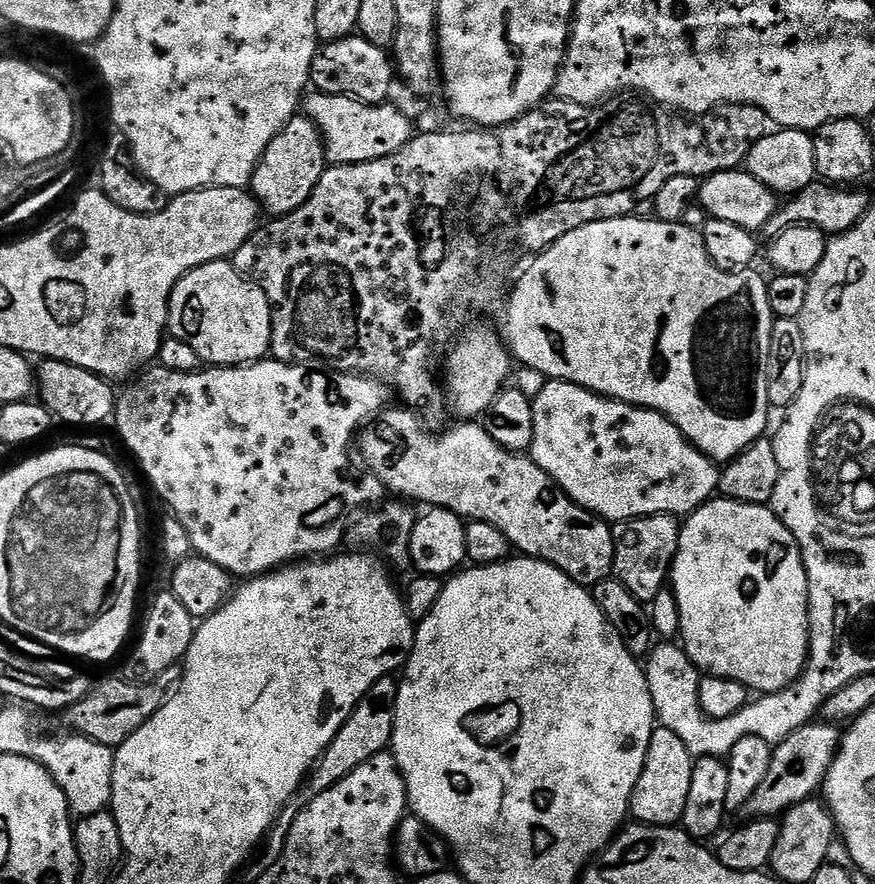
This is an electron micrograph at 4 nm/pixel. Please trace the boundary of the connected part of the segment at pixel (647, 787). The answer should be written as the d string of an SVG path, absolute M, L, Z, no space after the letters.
M659 726L653 728L642 774L632 791L631 819L642 824L679 825L686 810L686 794L690 794L693 763L692 752L686 750L686 742L682 742L674 730Z

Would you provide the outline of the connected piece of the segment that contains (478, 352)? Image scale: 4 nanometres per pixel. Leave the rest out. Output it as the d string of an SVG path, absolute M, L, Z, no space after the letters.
M472 328L469 330L468 333L465 334L464 337L461 338L460 341L457 342L456 345L452 348L452 353L448 356L448 388L446 384L446 392L448 395L448 392L450 395L452 395L452 408L454 411L457 412L457 417L460 418L480 418L487 413L488 407L492 405L494 402L494 398L498 398L498 394L506 387L506 385L509 383L510 380L510 373L513 371L514 368L514 360L513 357L510 355L503 339L501 336L501 333L499 331L496 332L492 328Z

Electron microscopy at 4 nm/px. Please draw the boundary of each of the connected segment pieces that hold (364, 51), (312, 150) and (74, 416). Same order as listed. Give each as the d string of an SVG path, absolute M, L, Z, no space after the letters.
M359 34L347 36L345 40L327 41L317 51L312 63L311 87L317 92L349 96L364 104L382 104L389 99L394 80L394 60L385 49L366 42Z
M297 114L284 125L282 131L275 133L264 145L264 156L252 171L250 191L256 197L256 203L269 217L285 216L306 198L318 186L318 178L322 178L326 167L324 141L312 121L303 114Z
M44 358L39 364L34 372L38 400L57 421L65 420L68 424L100 424L103 420L113 419L118 396L115 391L112 393L113 385L104 377L96 376L93 372L87 372L85 368L68 364L64 360Z

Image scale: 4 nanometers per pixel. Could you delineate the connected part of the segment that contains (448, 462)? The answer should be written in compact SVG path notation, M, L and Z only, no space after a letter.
M399 406L400 408L389 407L387 410L380 413L375 420L368 421L358 433L358 456L364 459L364 464L368 467L367 471L371 475L377 476L381 482L384 483L385 489L389 493L397 492L397 497L403 498L405 501L413 502L417 500L418 503L424 504L428 508L445 508L451 512L456 512L465 521L471 522L474 520L485 520L490 522L490 526L498 526L498 530L502 530L502 534L506 534L506 538L511 542L513 549L517 553L523 554L528 558L535 558L538 560L545 560L547 564L554 565L558 570L562 570L574 582L591 586L609 579L613 575L612 562L614 560L614 538L612 537L612 524L609 521L600 519L592 512L586 511L584 508L579 508L576 503L569 498L567 494L560 491L546 474L546 470L542 470L532 461L531 455L521 454L519 452L510 452L498 446L489 434L487 428L480 422L456 422L453 428L448 428L445 432L427 432L424 429L424 424L419 420L417 413L407 406Z

